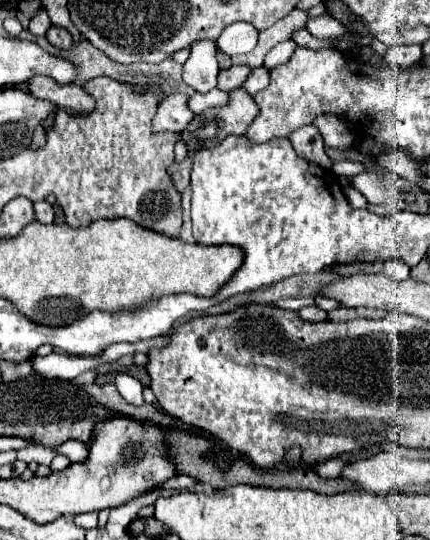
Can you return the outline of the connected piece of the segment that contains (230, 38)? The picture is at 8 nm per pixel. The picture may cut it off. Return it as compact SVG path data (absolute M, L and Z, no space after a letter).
M251 23L229 25L217 39L217 47L227 55L249 53L257 45L257 29Z

